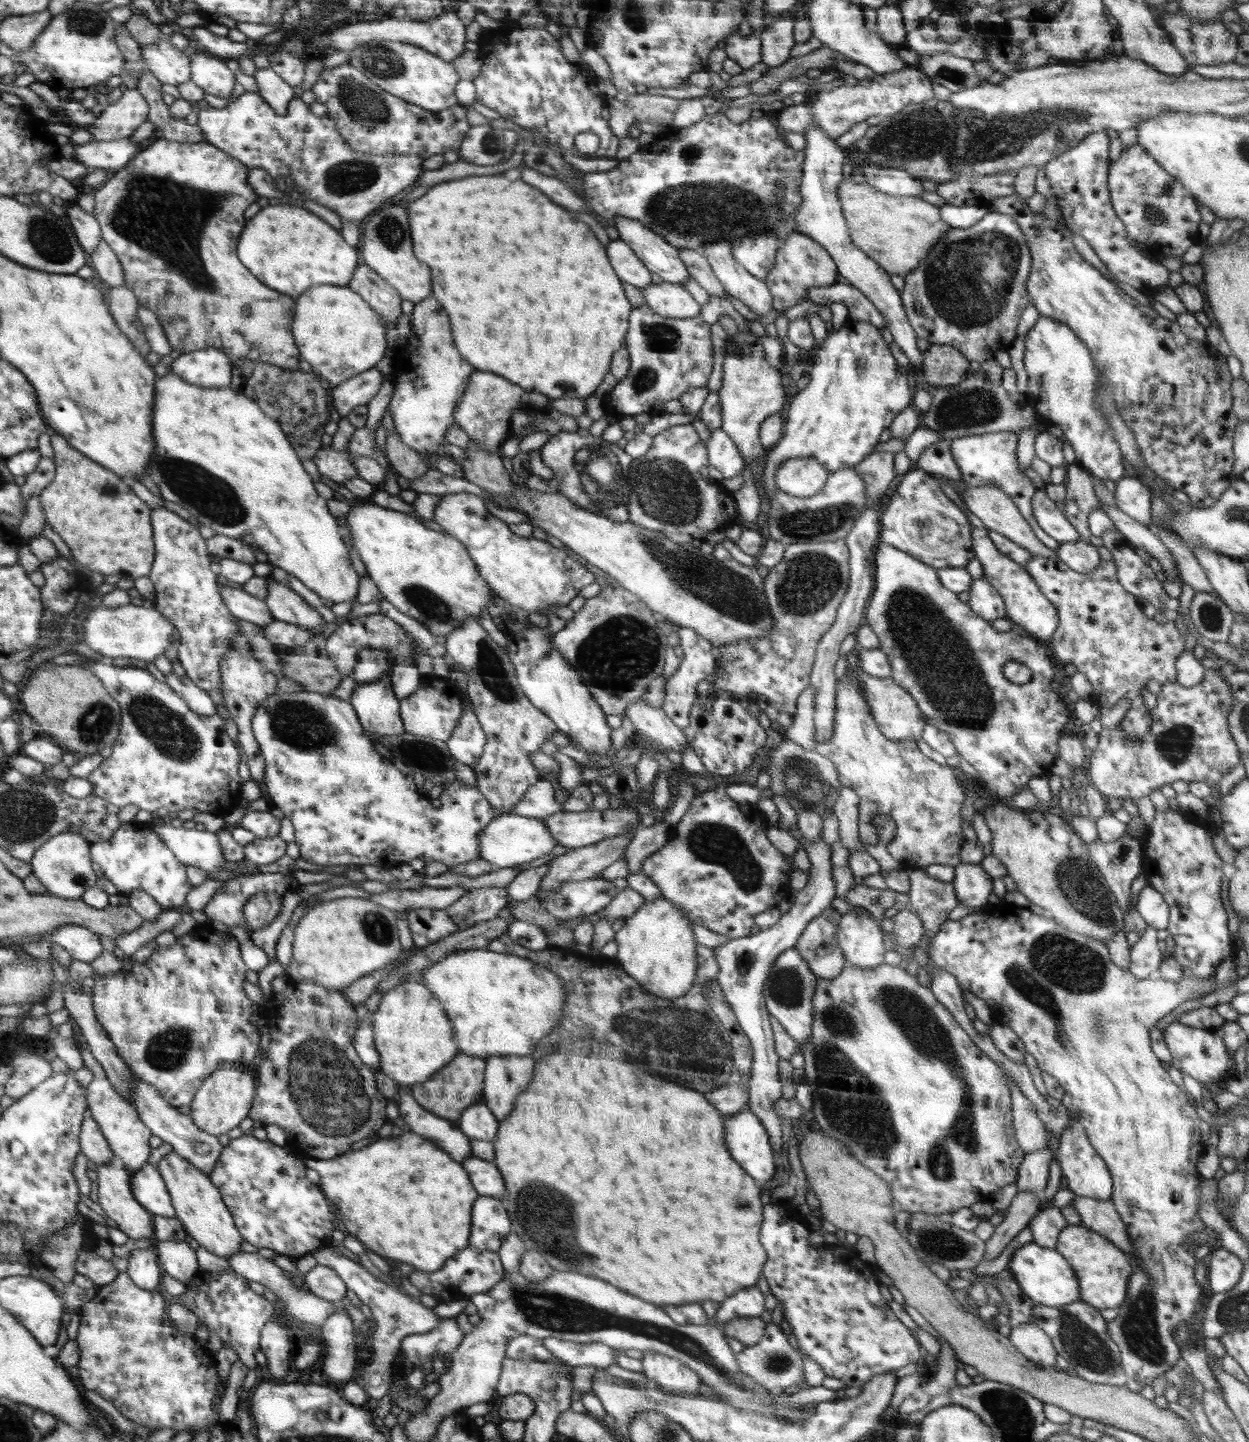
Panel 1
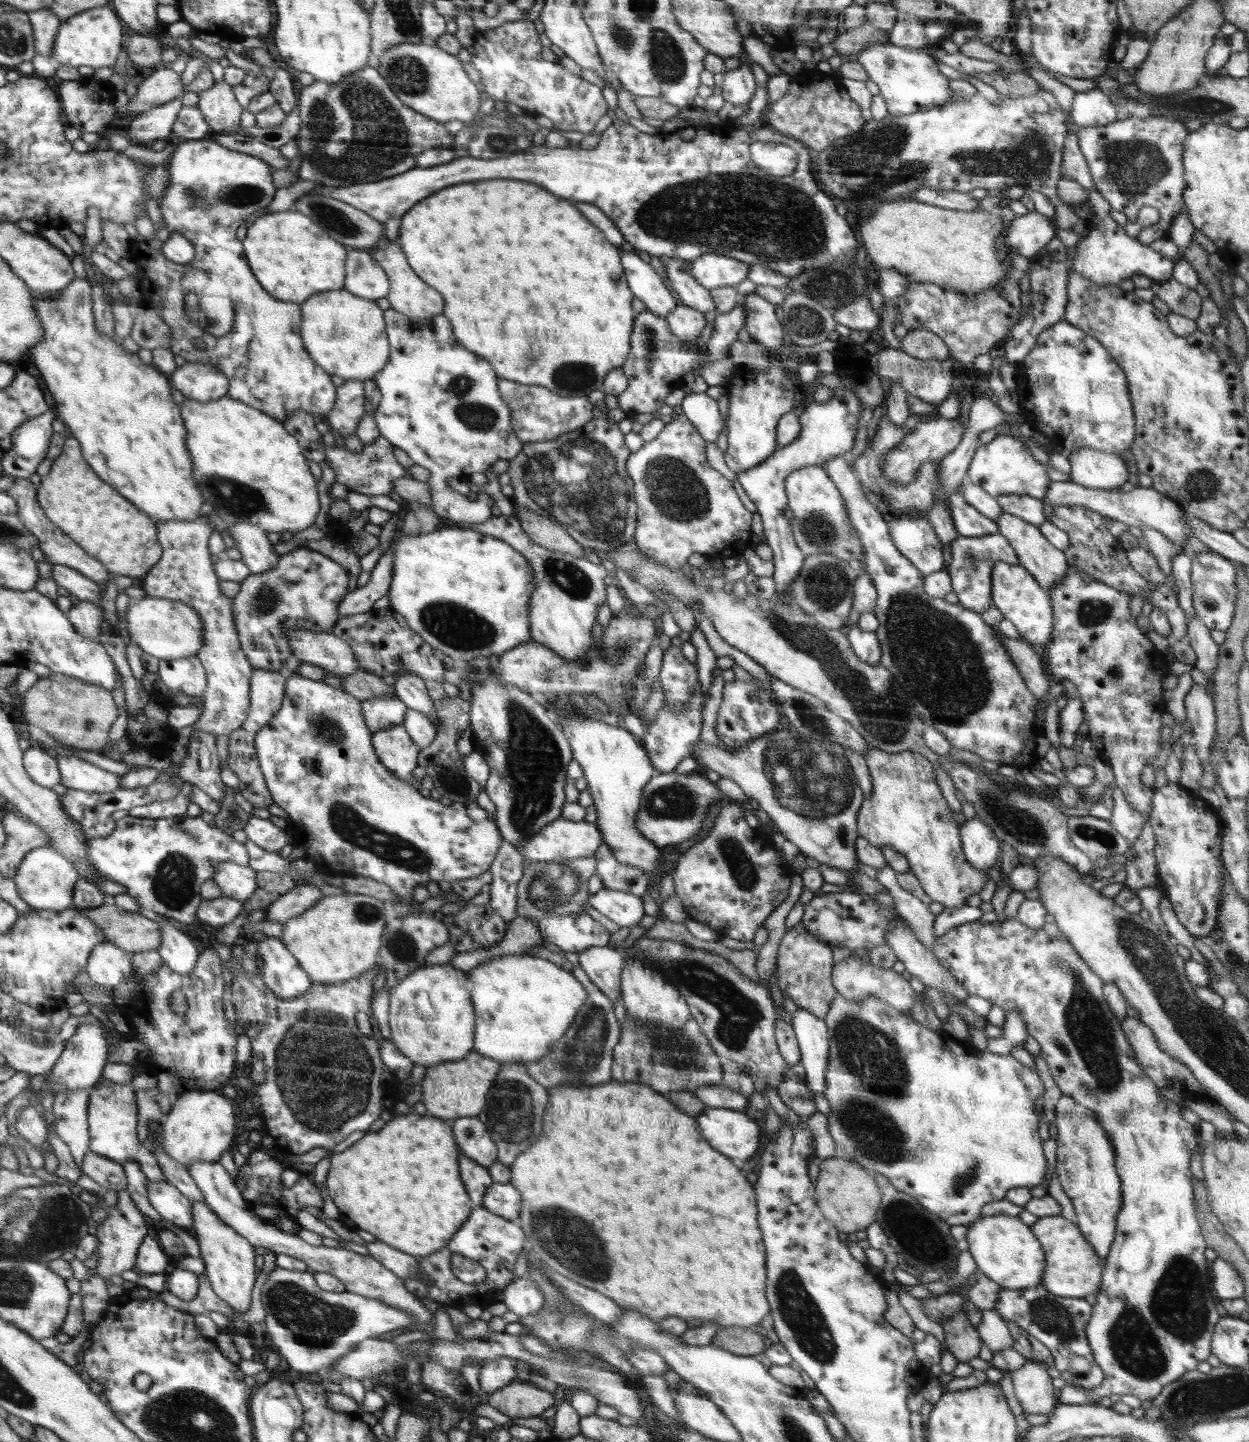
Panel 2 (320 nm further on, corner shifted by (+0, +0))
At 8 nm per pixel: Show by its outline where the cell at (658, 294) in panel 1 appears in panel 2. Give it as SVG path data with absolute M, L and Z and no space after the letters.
M682 303L675 306L675 310L665 318L670 324L670 328L680 340L690 342L700 336L704 330L704 314L699 309L692 308L691 305Z

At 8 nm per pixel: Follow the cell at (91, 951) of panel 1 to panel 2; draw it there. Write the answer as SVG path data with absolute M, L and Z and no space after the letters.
M108 940L97 944L88 957L85 972L94 983L111 988L128 980L134 971L131 965L131 956Z

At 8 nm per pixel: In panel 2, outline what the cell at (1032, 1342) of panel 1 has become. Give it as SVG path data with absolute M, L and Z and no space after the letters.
M1031 1359L1011 1373L1014 1394L1023 1412L1028 1414L1053 1412L1058 1405L1058 1397L1052 1385L1053 1378L1048 1374L1044 1363Z

